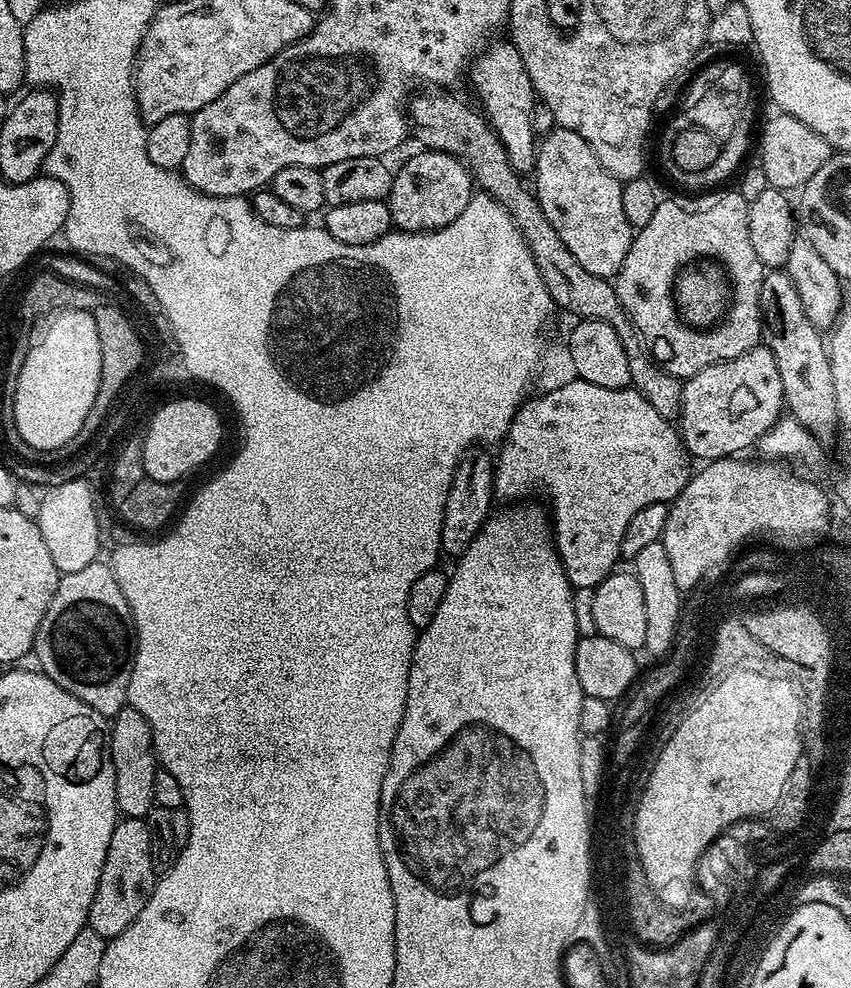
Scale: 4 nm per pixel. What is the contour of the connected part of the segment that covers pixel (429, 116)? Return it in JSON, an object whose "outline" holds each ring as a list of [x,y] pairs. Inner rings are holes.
{"outline":[[[424,90],[411,97],[406,112],[410,117],[410,128],[414,136],[424,143],[421,145],[425,149],[459,156],[467,164],[475,183],[489,196],[493,196],[518,226],[538,266],[538,274],[542,274],[542,282],[553,305],[557,309],[565,308],[566,311],[573,312],[580,320],[597,320],[606,322],[606,326],[614,326],[614,334],[622,338],[622,346],[630,362],[631,387],[643,394],[654,406],[654,410],[658,410],[663,416],[679,417],[681,377],[671,376],[652,359],[652,353],[648,351],[636,327],[632,325],[632,319],[626,314],[615,287],[605,277],[590,274],[590,270],[585,270],[578,263],[578,258],[574,258],[574,254],[566,250],[566,242],[558,238],[558,230],[550,226],[550,218],[546,218],[542,206],[536,201],[535,191],[529,185],[527,188],[520,181],[523,180],[521,173],[510,166],[504,147],[487,119],[475,107],[472,109],[470,105],[463,104],[458,97],[451,96],[448,92],[451,91]]]}

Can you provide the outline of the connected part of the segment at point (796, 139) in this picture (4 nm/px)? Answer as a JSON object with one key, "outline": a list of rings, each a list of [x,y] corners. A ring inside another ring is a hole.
{"outline":[[[775,114],[764,124],[764,129],[759,129],[758,140],[760,136],[760,168],[764,171],[764,176],[769,185],[781,190],[799,190],[804,187],[806,182],[810,182],[810,178],[814,178],[814,174],[818,174],[818,170],[822,170],[822,166],[826,166],[829,156],[833,155],[832,149],[826,142],[826,138],[822,138],[822,134],[814,134],[814,130],[810,130],[810,126],[806,126],[806,122],[798,122],[798,118],[793,116],[785,116],[783,114]]]}

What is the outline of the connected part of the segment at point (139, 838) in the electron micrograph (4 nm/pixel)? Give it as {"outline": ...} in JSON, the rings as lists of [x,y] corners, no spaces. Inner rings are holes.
{"outline":[[[121,819],[114,834],[110,834],[110,850],[106,850],[106,862],[102,862],[102,878],[98,878],[98,890],[94,894],[94,902],[90,902],[87,927],[93,928],[99,936],[105,938],[122,934],[122,930],[126,930],[126,926],[130,926],[130,922],[142,914],[142,906],[146,906],[157,879],[158,868],[152,854],[152,831],[148,828],[147,819]]]}

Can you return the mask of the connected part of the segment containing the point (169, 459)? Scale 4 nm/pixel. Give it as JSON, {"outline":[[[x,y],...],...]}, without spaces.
{"outline":[[[169,399],[164,412],[152,424],[152,436],[146,438],[147,473],[158,482],[180,482],[200,468],[220,448],[224,428],[220,416],[204,400]]]}

